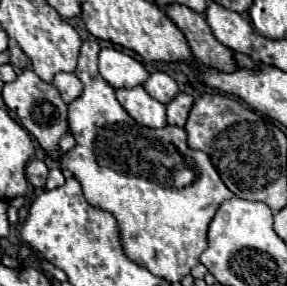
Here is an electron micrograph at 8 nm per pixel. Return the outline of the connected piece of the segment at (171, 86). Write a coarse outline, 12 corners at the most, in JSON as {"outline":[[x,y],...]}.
{"outline":[[165,72],[151,74],[143,84],[149,96],[169,104],[179,92]]}

